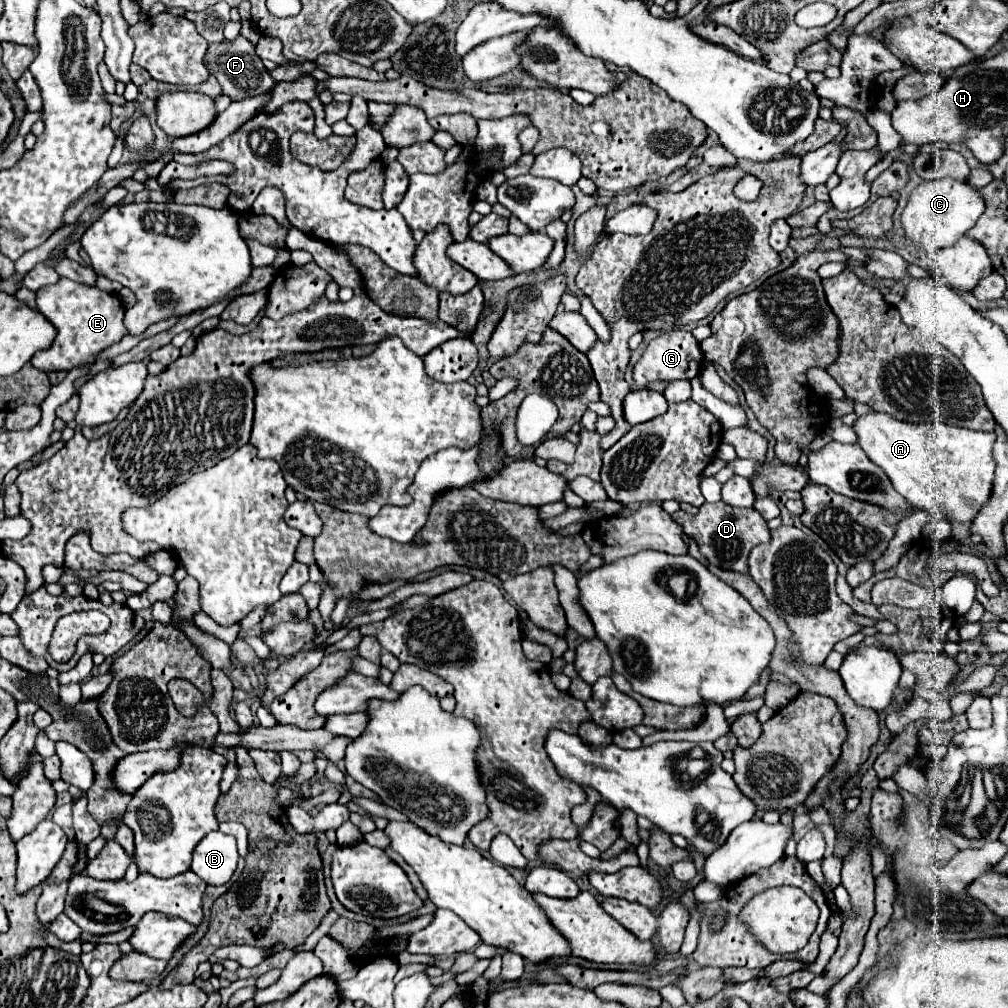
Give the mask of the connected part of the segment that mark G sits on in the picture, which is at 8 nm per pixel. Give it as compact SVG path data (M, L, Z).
M672 330L668 334L660 334L658 338L654 338L648 348L644 350L642 358L636 362L634 366L634 384L636 386L644 386L652 380L692 380L694 376L700 374L702 370L702 350L696 342L696 338L692 336L692 332L688 330Z

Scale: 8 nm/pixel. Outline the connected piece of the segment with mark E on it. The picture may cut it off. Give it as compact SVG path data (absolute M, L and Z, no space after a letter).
M60 278L52 286L44 286L36 292L38 310L52 322L56 328L56 338L50 348L38 350L30 360L38 370L72 370L78 364L88 362L106 346L118 342L124 334L128 334L122 324L124 304L118 294L102 292L96 286L72 282L70 278Z

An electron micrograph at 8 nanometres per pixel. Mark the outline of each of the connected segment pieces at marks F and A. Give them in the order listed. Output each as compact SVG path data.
M238 36L232 42L222 42L216 48L214 44L210 44L206 50L204 62L206 62L206 68L220 82L224 94L228 94L232 100L242 100L246 96L258 96L272 90L272 76L266 74L266 70L256 70L256 64L262 64L262 60L256 54L252 42L246 40L244 36Z
M868 412L852 424L858 446L886 472L896 492L914 508L948 514L950 522L972 522L990 498L994 432L976 432L948 424L910 424L884 412Z

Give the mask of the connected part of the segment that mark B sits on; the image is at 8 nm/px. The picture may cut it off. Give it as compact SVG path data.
M220 830L210 832L194 848L192 872L198 874L206 884L226 884L238 866L238 850L234 836L222 834Z

